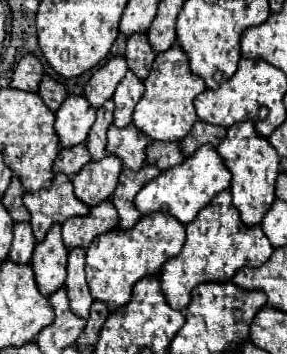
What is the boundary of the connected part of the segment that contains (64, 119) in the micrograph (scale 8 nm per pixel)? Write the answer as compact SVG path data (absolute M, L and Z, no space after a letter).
M70 95L56 111L54 121L60 147L72 147L84 143L94 123L94 117L96 109L90 107L84 95Z

